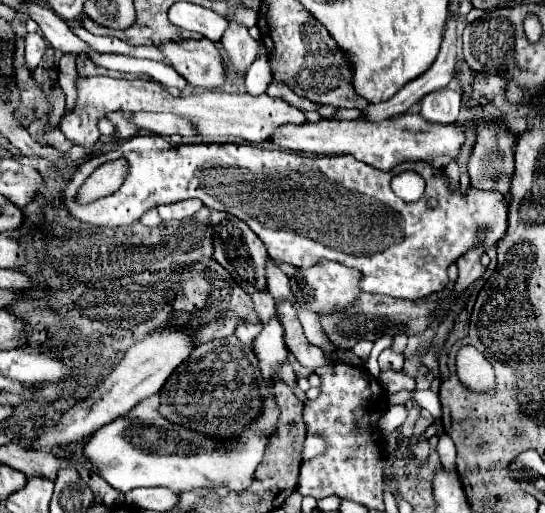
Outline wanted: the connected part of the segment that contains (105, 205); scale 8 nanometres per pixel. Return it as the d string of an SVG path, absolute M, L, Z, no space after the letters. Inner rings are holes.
M136 134L128 140L122 140L116 150L108 154L98 154L88 158L88 162L80 164L64 192L62 204L72 218L82 224L104 226L104 228L122 228L142 218L150 208L198 198L210 210L224 210L240 220L244 220L260 240L264 240L266 250L272 260L284 260L294 266L312 266L318 258L336 260L344 266L356 268L364 274L360 288L372 294L386 294L400 300L420 300L434 292L440 292L448 284L446 268L464 256L468 250L482 246L484 252L490 252L498 246L504 232L508 232L508 196L496 194L494 190L480 190L468 186L466 194L460 188L452 188L448 182L448 174L444 168L432 168L428 162L404 162L394 166L390 172L376 170L366 162L352 158L350 154L344 156L300 156L296 152L280 152L280 150L264 150L256 146L244 144L170 144L158 134ZM126 158L130 164L130 172L114 194L106 198L98 198L90 204L76 204L74 194L82 186L82 182L104 162ZM414 170L426 180L426 192L418 202L404 202L398 198L392 188L390 180L392 174ZM428 198L436 198L438 206L430 208Z

